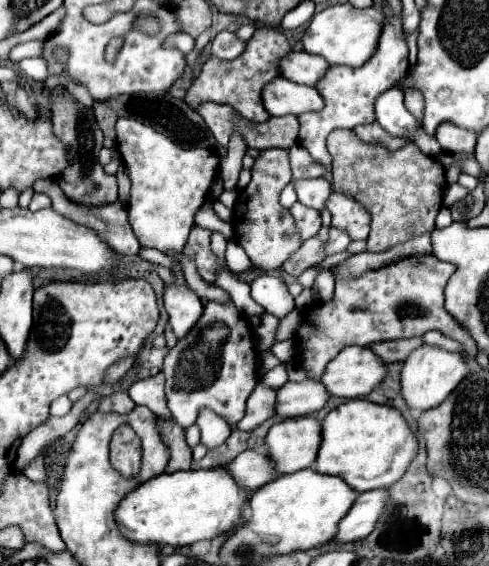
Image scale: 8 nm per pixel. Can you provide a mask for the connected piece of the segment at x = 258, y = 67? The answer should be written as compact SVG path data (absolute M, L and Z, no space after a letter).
M257 28L245 46L245 52L241 56L237 56L237 60L225 62L225 60L209 58L203 64L201 74L191 84L185 100L189 102L191 108L197 108L197 104L201 104L205 100L217 102L217 104L229 104L237 112L241 112L243 118L247 118L251 122L265 122L269 118L269 114L265 112L265 108L261 104L261 88L279 74L277 60L281 56L285 56L285 52L289 52L289 50L291 48L289 48L285 34L281 34L275 28Z

